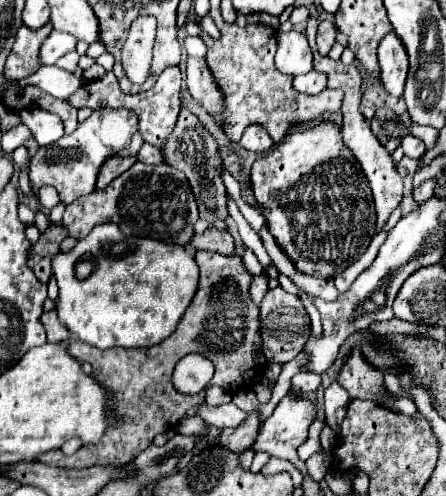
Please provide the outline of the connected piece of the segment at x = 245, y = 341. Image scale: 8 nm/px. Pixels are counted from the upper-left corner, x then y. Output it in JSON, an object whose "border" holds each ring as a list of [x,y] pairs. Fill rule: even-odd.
{"border":[[[198,251],[196,261],[200,267],[200,287],[192,305],[188,307],[182,323],[176,333],[154,345],[150,349],[98,349],[78,339],[70,339],[68,355],[80,363],[90,363],[96,379],[110,391],[108,409],[120,417],[120,423],[110,425],[106,435],[98,443],[84,445],[74,455],[60,455],[60,451],[50,451],[40,455],[36,461],[46,465],[60,465],[64,469],[84,469],[94,463],[110,459],[110,465],[128,463],[138,451],[142,453],[158,433],[164,433],[178,425],[186,411],[204,401],[204,391],[198,395],[182,395],[172,385],[172,371],[176,361],[188,353],[202,353],[216,365],[216,373],[210,385],[218,385],[226,391],[236,391],[238,387],[246,389],[254,383],[258,365],[254,363],[252,351],[262,349],[260,341],[260,319],[258,305],[252,303],[248,287],[252,275],[248,275],[242,259],[238,255],[220,255],[210,251]]]}

